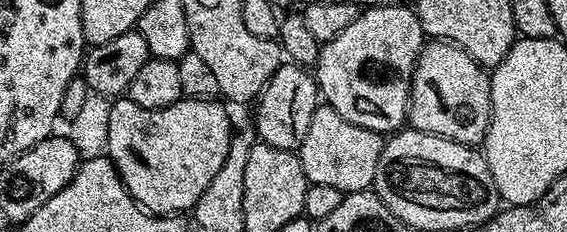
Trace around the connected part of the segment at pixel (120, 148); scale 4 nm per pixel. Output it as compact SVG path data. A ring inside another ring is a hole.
M127 98L111 101L106 156L132 199L145 212L171 216L195 207L230 150L234 126L223 106L219 99L185 98L162 110L146 110ZM144 168L148 176L144 176Z

